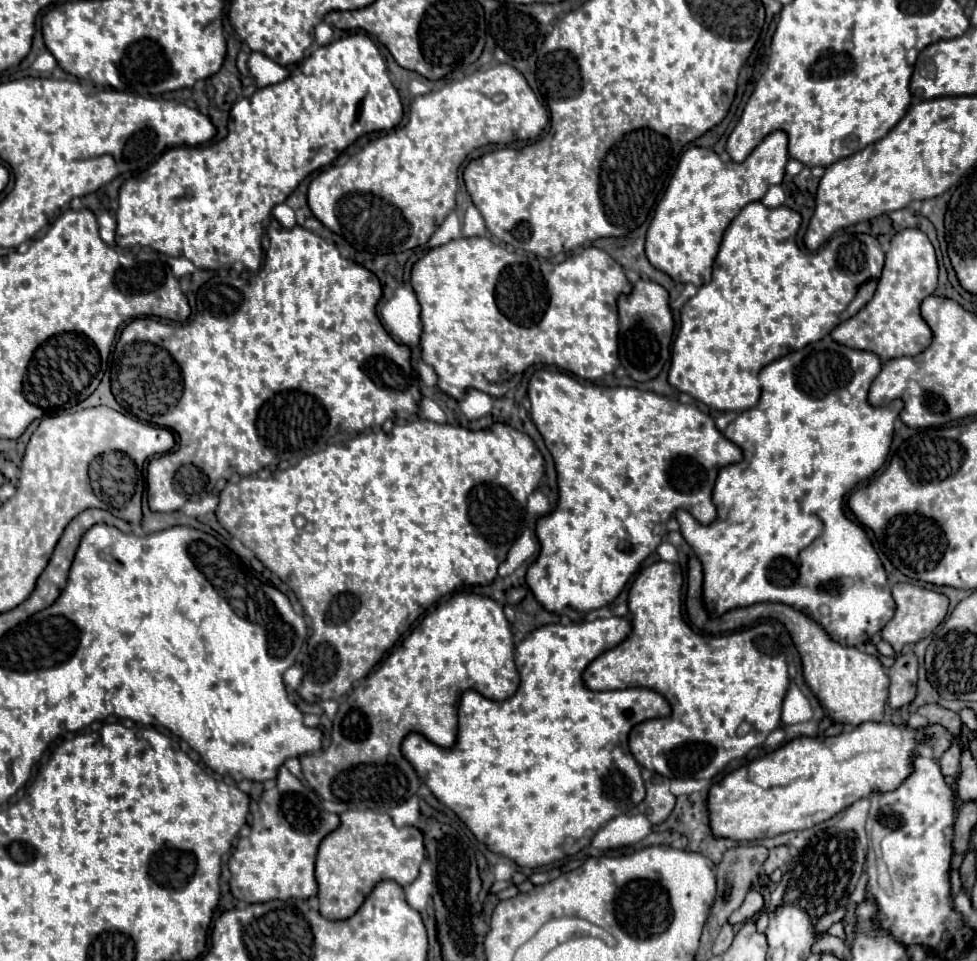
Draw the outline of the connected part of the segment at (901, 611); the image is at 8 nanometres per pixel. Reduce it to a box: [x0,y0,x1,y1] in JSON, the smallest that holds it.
[881,583,949,653]

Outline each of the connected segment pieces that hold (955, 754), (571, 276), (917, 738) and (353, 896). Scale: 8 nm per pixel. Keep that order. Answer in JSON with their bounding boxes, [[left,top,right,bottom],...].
[[939,743,959,777],[411,237,631,401],[711,721,923,841],[315,809,427,921]]

